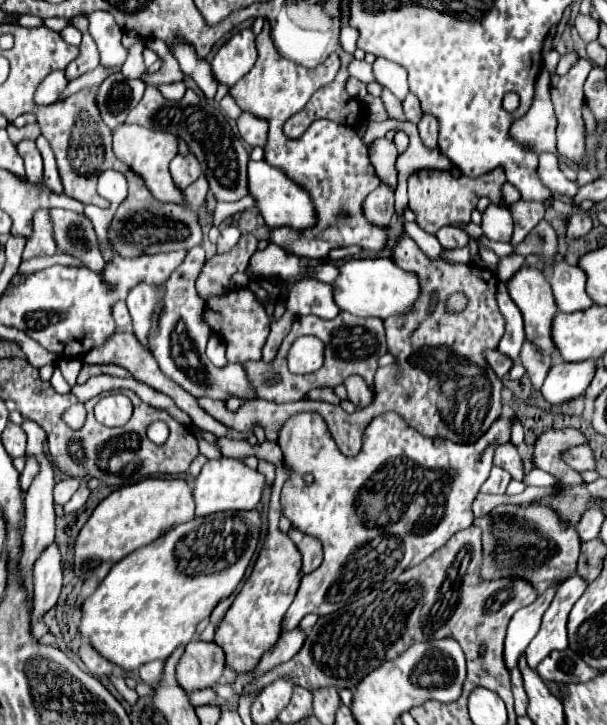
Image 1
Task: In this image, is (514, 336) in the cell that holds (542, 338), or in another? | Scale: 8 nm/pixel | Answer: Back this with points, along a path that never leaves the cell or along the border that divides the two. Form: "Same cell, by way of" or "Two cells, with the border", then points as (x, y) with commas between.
Two cells, with the border (507, 282), (508, 292), (510, 293), (510, 296), (512, 297), (514, 304), (518, 306), (523, 316), (523, 325), (525, 328), (525, 341)

